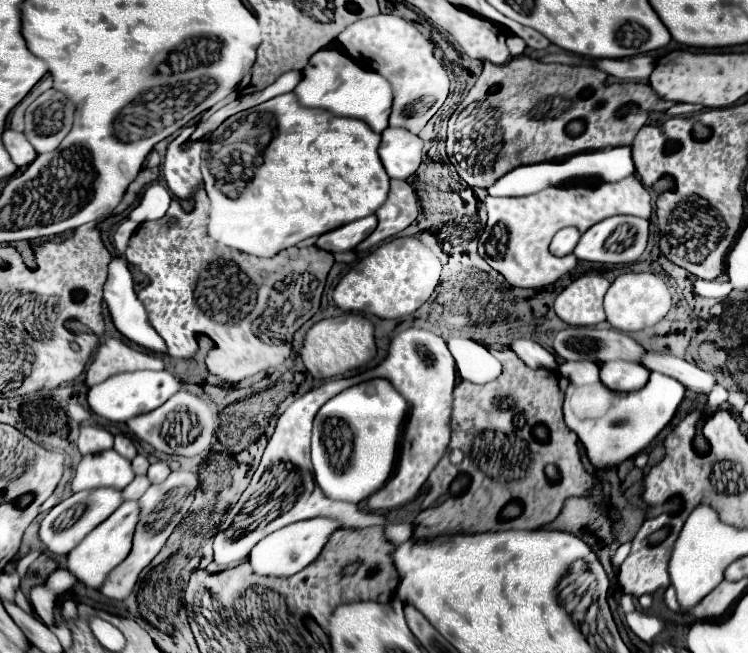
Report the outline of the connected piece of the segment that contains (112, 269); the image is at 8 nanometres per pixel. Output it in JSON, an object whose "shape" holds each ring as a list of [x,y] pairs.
{"shape":[[[113,258],[111,264],[109,264],[109,278],[105,282],[105,304],[111,312],[111,318],[113,318],[113,324],[115,328],[133,344],[141,346],[141,348],[147,348],[155,354],[167,354],[165,350],[165,340],[157,334],[157,330],[149,324],[149,318],[147,318],[147,310],[143,306],[143,302],[137,298],[135,290],[133,290],[133,280],[131,280],[131,272],[129,272],[129,266],[125,262],[125,258]]]}

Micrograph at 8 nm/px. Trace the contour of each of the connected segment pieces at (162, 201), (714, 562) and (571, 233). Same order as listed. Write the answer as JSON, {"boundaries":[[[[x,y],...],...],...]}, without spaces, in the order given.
{"boundaries":[[[[151,184],[143,192],[137,208],[131,210],[129,218],[137,224],[145,220],[161,220],[169,208],[169,202],[171,202],[171,192],[161,184]]],[[[707,504],[695,506],[689,518],[685,520],[685,526],[675,542],[675,548],[669,560],[671,586],[677,592],[677,600],[681,608],[689,610],[693,608],[693,604],[703,600],[723,580],[723,572],[729,564],[731,564],[729,562],[729,528],[719,532],[717,546],[715,546],[713,544],[713,508]]],[[[561,228],[561,230],[553,236],[549,250],[551,250],[551,254],[555,254],[555,256],[565,256],[565,254],[573,252],[573,248],[575,248],[575,244],[577,244],[579,238],[581,238],[581,232],[579,232],[577,228]]]]}

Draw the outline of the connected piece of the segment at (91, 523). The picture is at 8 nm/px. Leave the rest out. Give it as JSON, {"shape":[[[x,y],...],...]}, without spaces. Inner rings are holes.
{"shape":[[[97,488],[89,492],[77,492],[71,498],[57,504],[41,522],[39,538],[53,554],[67,554],[71,552],[97,524],[101,524],[105,518],[109,518],[119,504],[123,502],[123,496],[115,488]]]}

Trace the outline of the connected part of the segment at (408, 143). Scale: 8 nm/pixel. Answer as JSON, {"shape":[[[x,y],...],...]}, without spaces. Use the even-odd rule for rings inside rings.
{"shape":[[[387,128],[381,134],[379,156],[389,178],[407,180],[423,162],[423,140],[405,128]]]}

